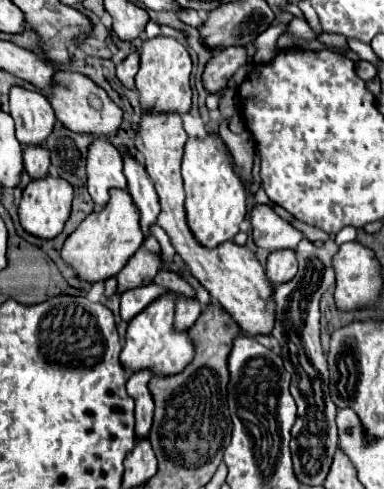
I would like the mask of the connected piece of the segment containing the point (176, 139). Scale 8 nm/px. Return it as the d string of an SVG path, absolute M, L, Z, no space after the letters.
M143 113L139 135L141 139L135 141L135 145L141 153L141 159L145 163L151 181L155 183L159 203L161 203L161 213L157 217L157 223L169 235L177 255L187 263L191 275L199 279L199 283L211 293L211 297L217 297L221 307L227 313L231 313L231 317L239 323L243 331L251 335L271 333L271 299L269 299L271 283L265 277L265 269L255 259L255 253L249 249L241 249L241 245L235 245L233 241L225 241L215 249L207 249L197 243L195 235L187 225L185 193L183 193L183 177L181 177L181 159L183 159L183 145L187 141L187 133L183 129L181 117L179 115L147 117Z

